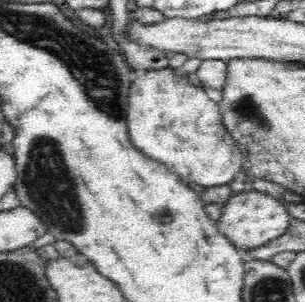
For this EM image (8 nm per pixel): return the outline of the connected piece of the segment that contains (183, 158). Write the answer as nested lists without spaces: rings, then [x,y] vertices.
[[[171,67],[161,72],[136,73],[128,96],[126,114],[127,136],[132,146],[147,158],[167,167],[182,183],[195,182],[204,187],[226,186],[242,175],[242,156],[235,142],[227,134],[217,104],[207,97],[202,88],[194,86],[193,75],[186,76]]]

